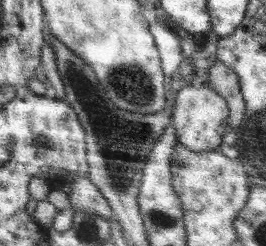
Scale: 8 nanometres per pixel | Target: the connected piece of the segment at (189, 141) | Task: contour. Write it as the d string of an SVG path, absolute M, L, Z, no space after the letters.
M189 83L180 87L171 100L173 110L170 123L175 128L178 143L196 152L208 152L220 146L223 136L228 132L228 105L211 86Z

